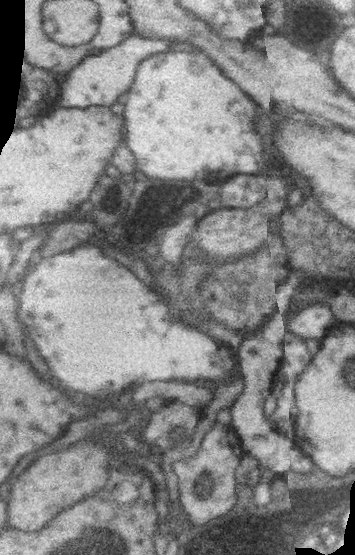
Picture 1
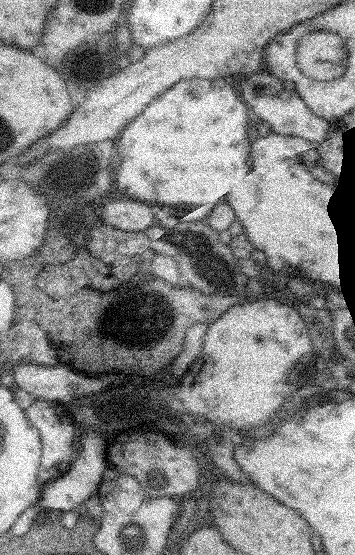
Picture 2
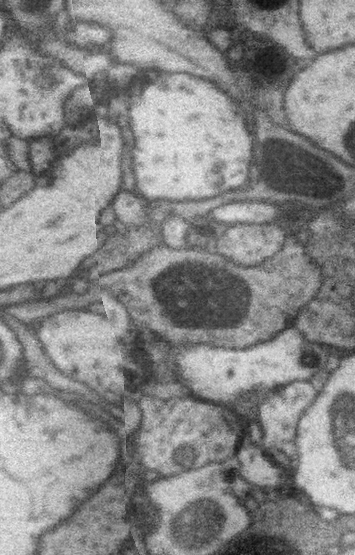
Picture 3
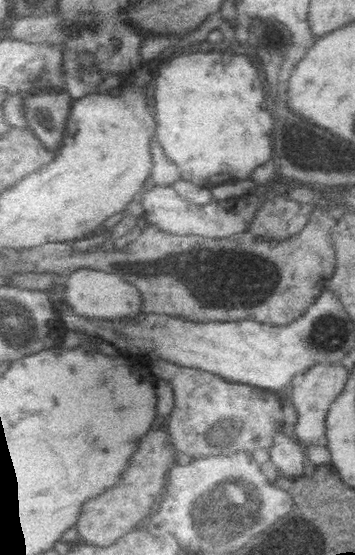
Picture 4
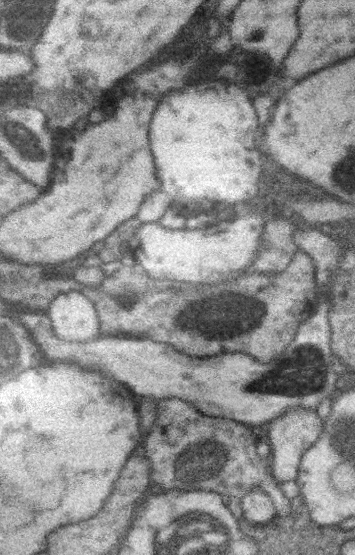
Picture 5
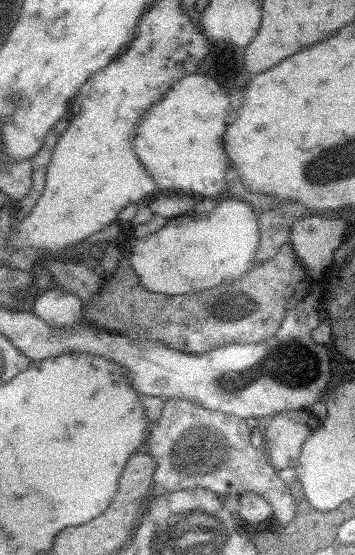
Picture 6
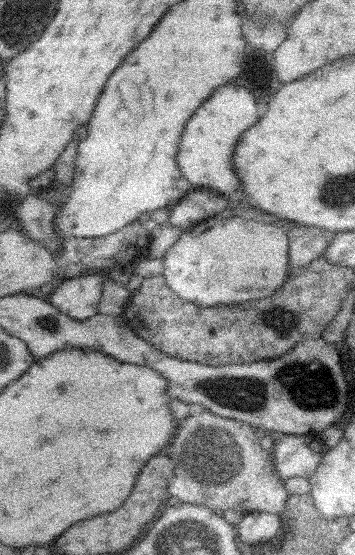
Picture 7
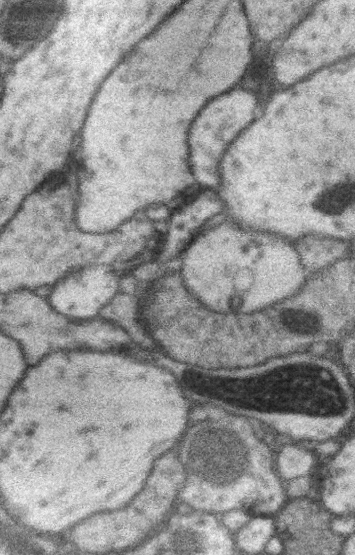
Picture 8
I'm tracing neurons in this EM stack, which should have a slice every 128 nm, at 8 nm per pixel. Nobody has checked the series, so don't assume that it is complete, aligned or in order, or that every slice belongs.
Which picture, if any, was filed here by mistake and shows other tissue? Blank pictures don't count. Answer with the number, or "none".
none

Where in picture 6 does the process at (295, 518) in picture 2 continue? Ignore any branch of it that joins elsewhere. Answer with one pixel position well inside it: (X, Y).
(104, 537)

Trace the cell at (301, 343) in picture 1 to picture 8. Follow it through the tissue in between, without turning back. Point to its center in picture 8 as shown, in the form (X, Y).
(293, 461)

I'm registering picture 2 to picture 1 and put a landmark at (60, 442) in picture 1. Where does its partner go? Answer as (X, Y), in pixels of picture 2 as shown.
(276, 494)

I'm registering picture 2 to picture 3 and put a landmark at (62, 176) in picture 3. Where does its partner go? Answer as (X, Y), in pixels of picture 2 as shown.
(280, 170)

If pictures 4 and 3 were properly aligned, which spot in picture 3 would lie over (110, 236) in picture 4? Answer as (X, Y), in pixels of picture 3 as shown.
(92, 277)

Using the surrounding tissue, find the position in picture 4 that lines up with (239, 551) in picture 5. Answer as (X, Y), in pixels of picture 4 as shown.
(272, 516)

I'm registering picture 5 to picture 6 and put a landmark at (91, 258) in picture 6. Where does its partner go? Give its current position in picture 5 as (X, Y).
(110, 258)

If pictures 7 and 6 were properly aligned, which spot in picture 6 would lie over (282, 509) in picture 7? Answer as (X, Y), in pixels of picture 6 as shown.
(279, 498)

